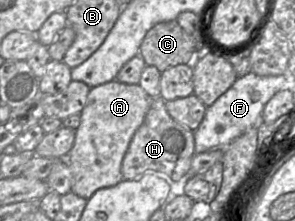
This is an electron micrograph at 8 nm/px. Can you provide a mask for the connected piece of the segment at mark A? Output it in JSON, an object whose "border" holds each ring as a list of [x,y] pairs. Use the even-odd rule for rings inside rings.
{"border":[[[116,79],[90,89],[80,113],[80,125],[75,130],[74,144],[66,156],[74,194],[88,200],[97,190],[115,186],[123,180],[122,161],[152,99],[139,84],[124,84]]]}

